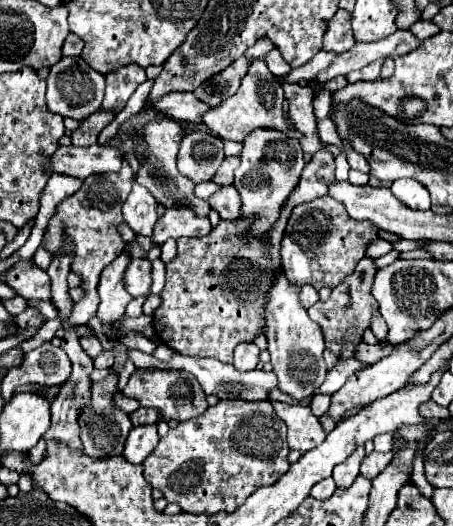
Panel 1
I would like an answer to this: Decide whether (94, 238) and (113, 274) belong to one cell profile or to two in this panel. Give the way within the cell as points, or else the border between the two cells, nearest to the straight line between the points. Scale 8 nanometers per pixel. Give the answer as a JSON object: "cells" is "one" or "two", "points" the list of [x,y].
{"cells":"two","points":[[96,315],[100,302],[97,288],[102,271],[105,266],[111,264],[121,254],[125,247],[125,242]]}

